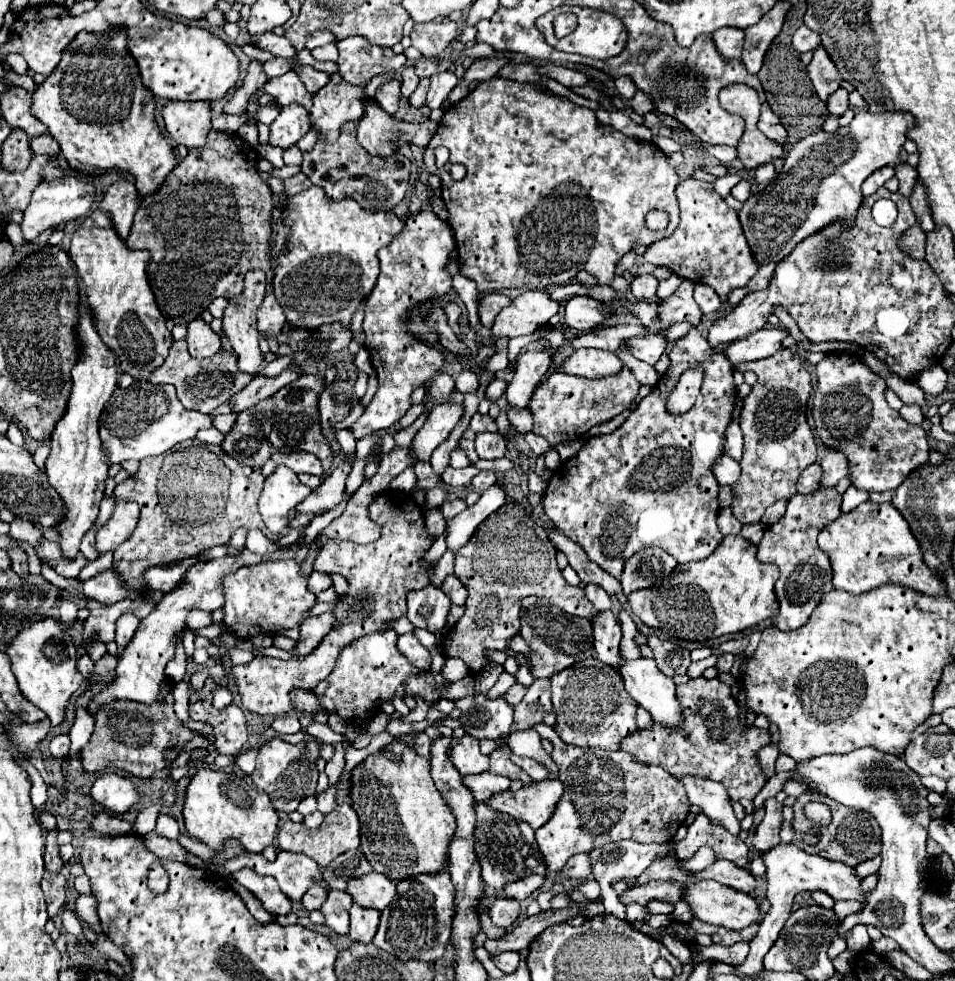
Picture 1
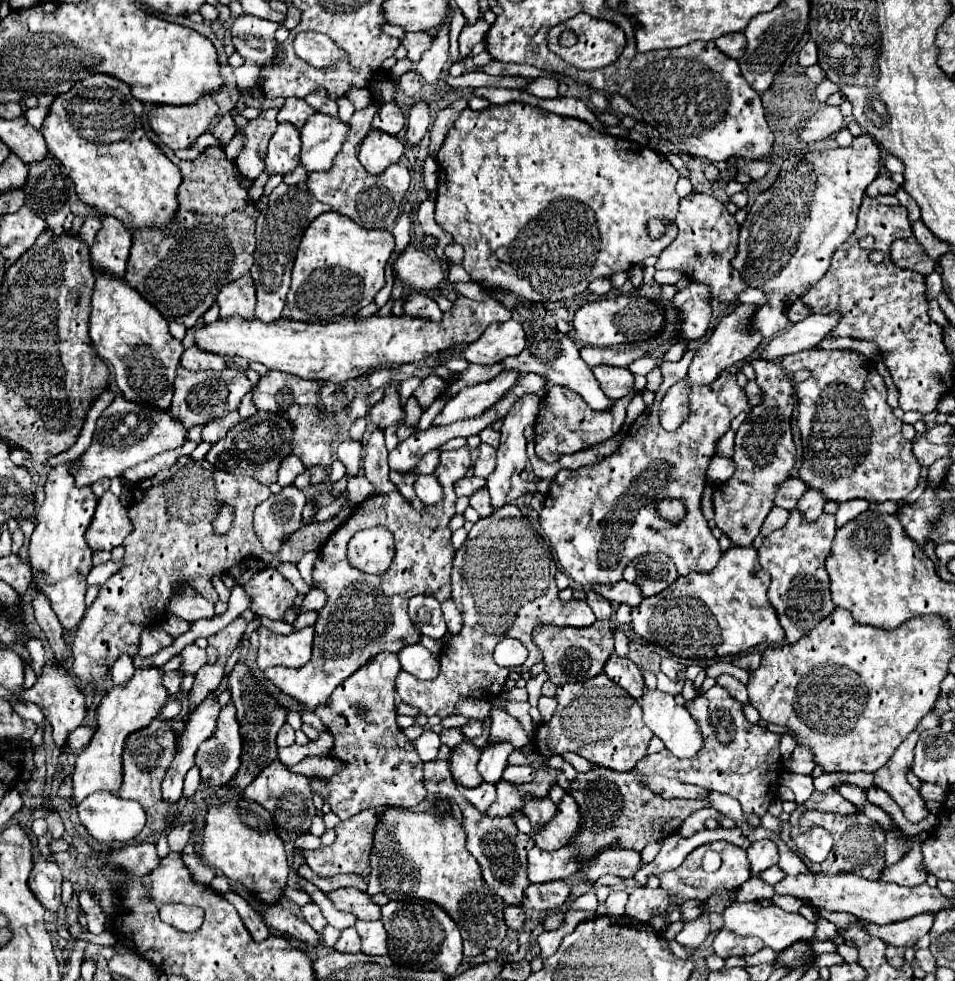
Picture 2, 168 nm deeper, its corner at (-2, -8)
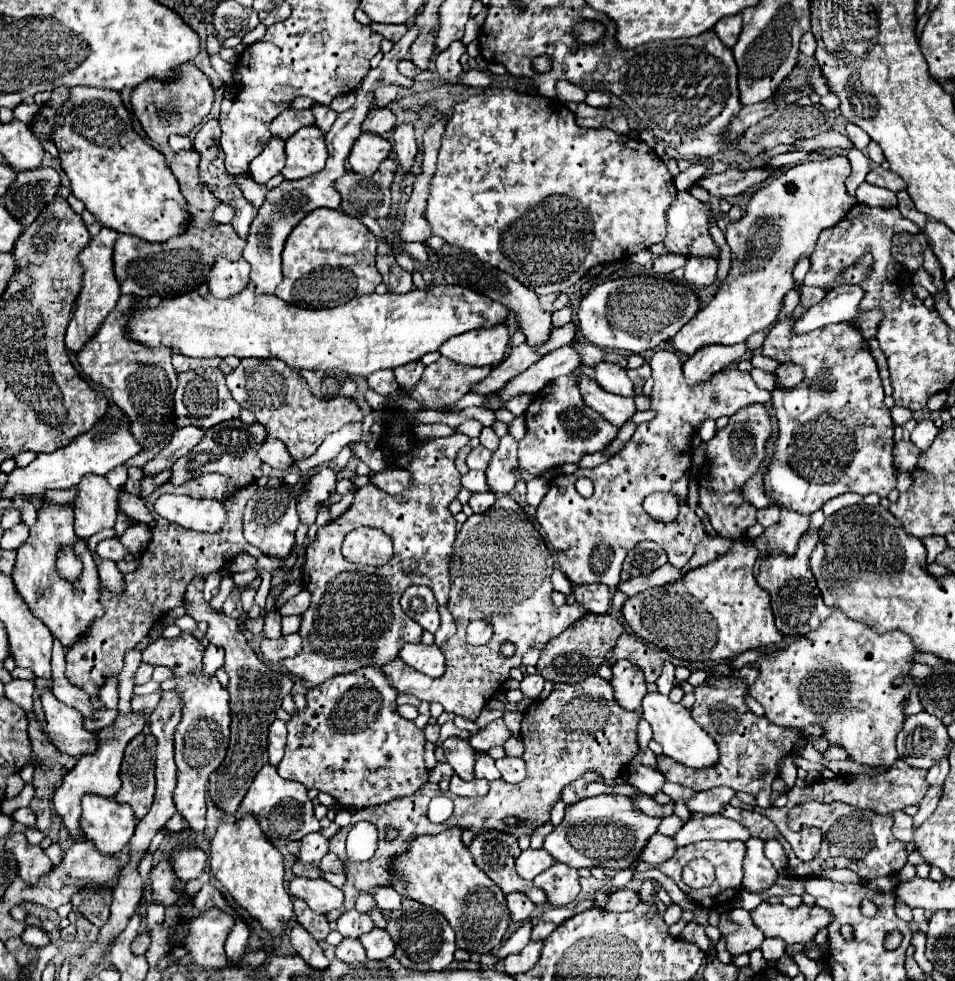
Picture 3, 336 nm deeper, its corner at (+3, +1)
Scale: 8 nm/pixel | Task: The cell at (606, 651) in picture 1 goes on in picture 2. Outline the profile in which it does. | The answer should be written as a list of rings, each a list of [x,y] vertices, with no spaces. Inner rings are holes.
[[[611,653],[609,661],[605,663],[605,675],[617,683],[619,687],[623,687],[631,697],[639,699],[643,695],[643,675],[637,669],[637,665],[633,665],[633,661],[629,661],[627,657],[619,657],[615,653]]]

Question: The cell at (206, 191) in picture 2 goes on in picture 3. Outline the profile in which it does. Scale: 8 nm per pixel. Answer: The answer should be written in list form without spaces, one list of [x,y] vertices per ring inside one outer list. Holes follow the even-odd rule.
[[[182,150],[174,156],[174,162],[170,164],[172,174],[176,176],[180,184],[180,192],[188,202],[190,212],[190,226],[186,234],[174,236],[164,244],[148,244],[136,236],[120,234],[114,244],[114,272],[120,280],[120,292],[132,294],[138,298],[148,296],[176,296],[190,290],[196,290],[202,282],[208,280],[210,268],[216,260],[216,256],[224,256],[228,260],[242,258],[244,240],[234,232],[230,224],[214,224],[212,212],[220,204],[220,200],[214,198],[214,194],[208,190],[208,186],[198,182],[198,162],[200,156],[196,150]]]

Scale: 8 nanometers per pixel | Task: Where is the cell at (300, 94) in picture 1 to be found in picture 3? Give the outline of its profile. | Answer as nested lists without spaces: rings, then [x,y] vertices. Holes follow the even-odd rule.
[[[288,108],[272,122],[270,132],[272,136],[282,136],[282,140],[288,140],[294,132],[298,132],[304,126],[312,126],[312,124],[314,124],[314,116],[310,110]]]

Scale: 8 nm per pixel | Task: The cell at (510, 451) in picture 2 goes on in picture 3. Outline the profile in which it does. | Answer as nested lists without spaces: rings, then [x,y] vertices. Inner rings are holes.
[[[506,434],[500,438],[500,446],[492,456],[492,462],[486,470],[488,484],[492,492],[506,494],[514,488],[514,484],[520,480],[520,468],[518,468],[518,442]]]

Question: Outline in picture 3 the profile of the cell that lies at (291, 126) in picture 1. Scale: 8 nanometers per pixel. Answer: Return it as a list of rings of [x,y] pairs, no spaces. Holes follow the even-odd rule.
[[[272,138],[268,146],[262,150],[262,154],[250,162],[248,174],[256,184],[266,184],[270,178],[282,172],[284,160],[286,160],[284,142],[280,138]]]

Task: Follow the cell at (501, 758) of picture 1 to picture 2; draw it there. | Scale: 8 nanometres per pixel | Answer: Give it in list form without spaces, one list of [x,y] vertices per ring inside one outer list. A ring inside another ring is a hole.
[[[525,797],[525,815],[529,817],[533,827],[545,825],[555,815],[555,803],[549,797],[541,797],[541,801],[533,801],[533,797]]]

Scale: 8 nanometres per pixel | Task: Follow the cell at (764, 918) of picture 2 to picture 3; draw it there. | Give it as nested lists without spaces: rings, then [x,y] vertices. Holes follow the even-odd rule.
[[[762,902],[752,914],[752,920],[754,924],[764,932],[766,938],[782,938],[788,946],[796,944],[796,942],[810,942],[818,930],[822,928],[828,928],[828,924],[832,922],[832,914],[820,906],[806,906],[806,904],[800,904],[798,908],[786,908],[782,904],[766,904]]]

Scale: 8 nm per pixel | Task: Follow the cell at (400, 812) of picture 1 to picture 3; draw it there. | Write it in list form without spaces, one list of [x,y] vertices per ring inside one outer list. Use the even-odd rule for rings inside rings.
[[[450,828],[434,836],[414,838],[410,850],[394,864],[394,890],[440,912],[454,928],[458,948],[488,954],[506,938],[510,912],[504,892],[474,864],[460,836],[460,828]]]

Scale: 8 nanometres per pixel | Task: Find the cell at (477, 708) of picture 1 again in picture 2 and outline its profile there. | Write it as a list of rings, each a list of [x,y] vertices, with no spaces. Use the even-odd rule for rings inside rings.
[[[497,741],[497,743],[487,743],[481,749],[481,759],[479,759],[479,773],[483,775],[485,781],[497,783],[501,779],[503,769],[507,767],[507,757],[513,753],[513,745],[507,741]]]

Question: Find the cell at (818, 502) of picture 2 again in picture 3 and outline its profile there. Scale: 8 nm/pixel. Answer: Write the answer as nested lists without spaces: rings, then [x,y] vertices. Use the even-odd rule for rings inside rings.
[[[782,508],[778,524],[772,528],[766,528],[754,540],[754,546],[758,548],[758,558],[776,556],[776,554],[792,556],[800,536],[808,530],[808,522],[810,522],[810,516],[802,516]]]

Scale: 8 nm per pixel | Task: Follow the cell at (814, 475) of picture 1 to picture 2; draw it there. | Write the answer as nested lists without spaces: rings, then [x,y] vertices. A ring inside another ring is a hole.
[[[791,477],[779,487],[777,497],[775,497],[775,505],[791,511],[797,507],[797,501],[805,495],[805,491],[807,491],[807,485],[799,477]]]

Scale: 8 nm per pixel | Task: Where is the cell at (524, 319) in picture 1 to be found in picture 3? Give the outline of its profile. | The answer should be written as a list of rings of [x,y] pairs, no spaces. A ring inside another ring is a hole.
[[[498,324],[492,328],[478,328],[466,334],[460,334],[448,342],[444,342],[438,352],[440,356],[464,364],[464,366],[496,366],[506,356],[510,334],[506,324]]]

